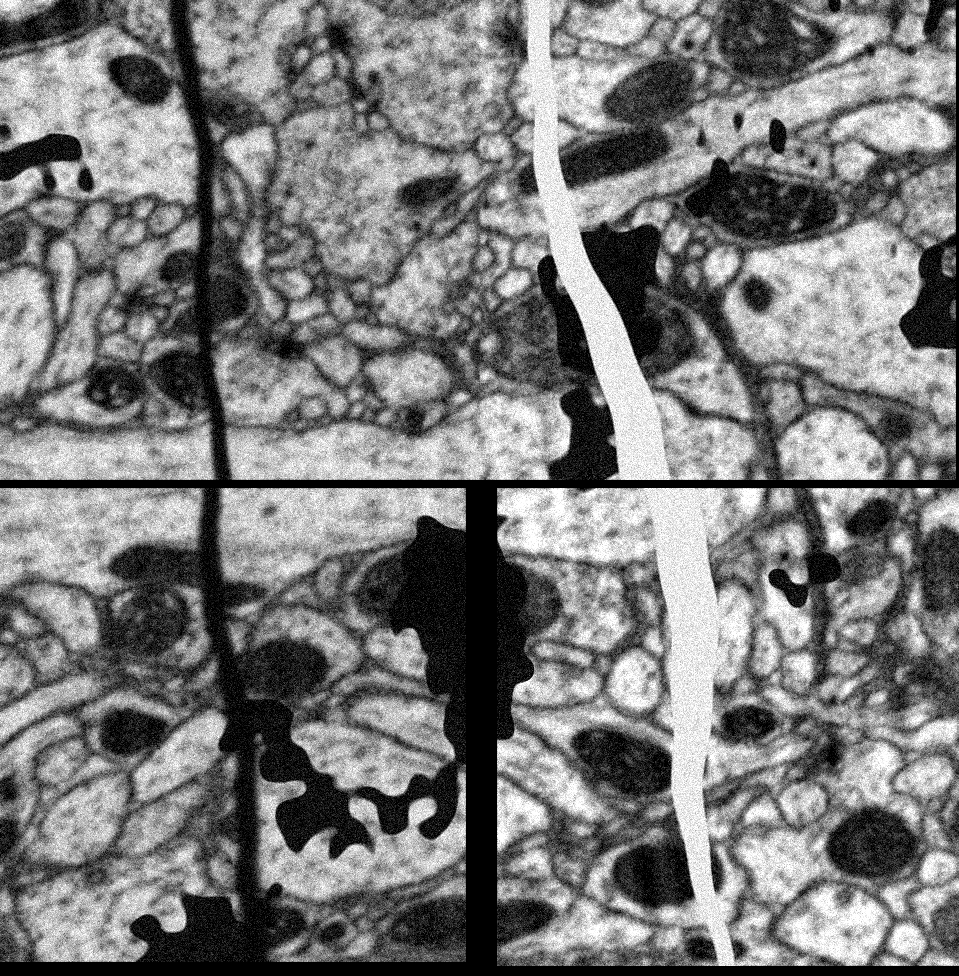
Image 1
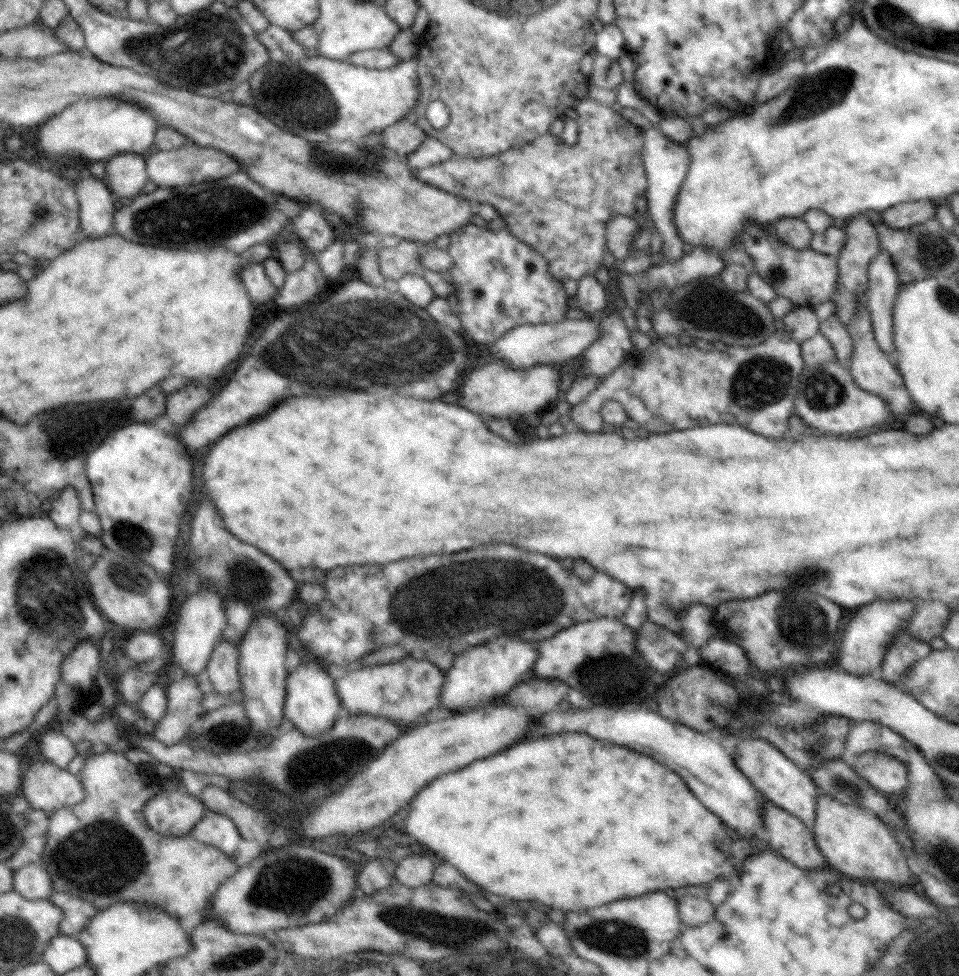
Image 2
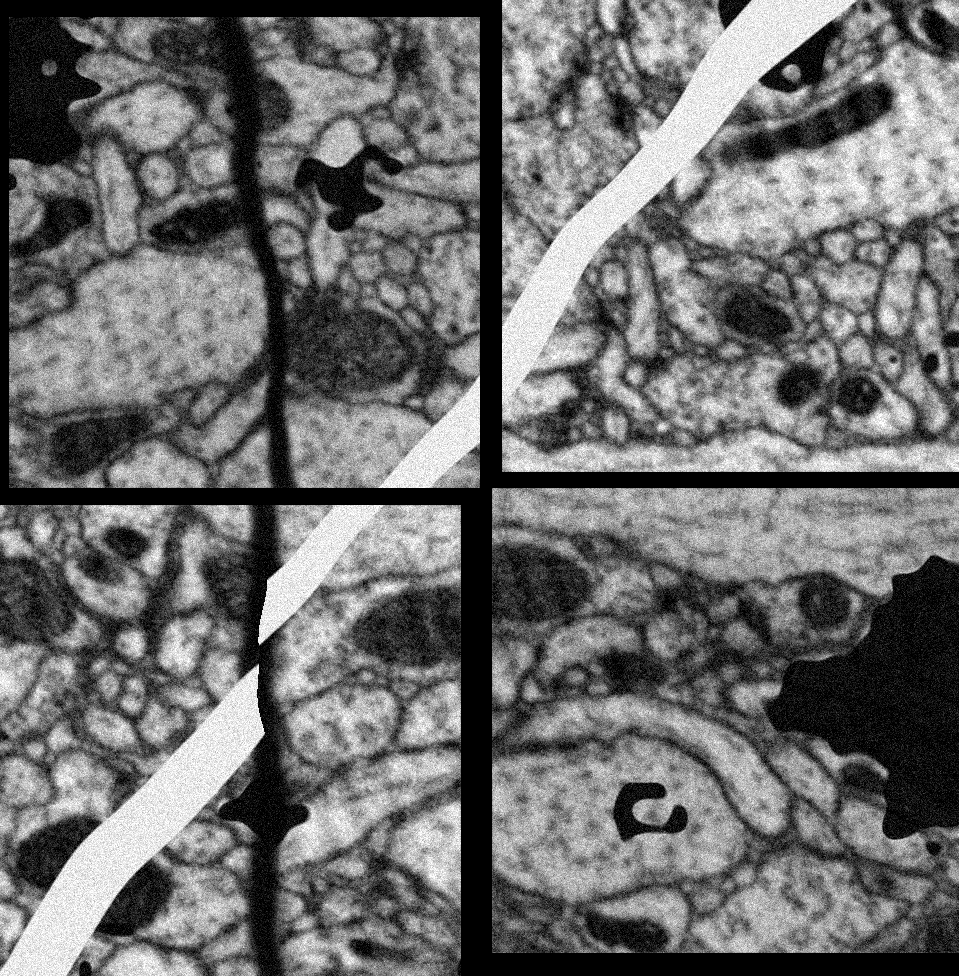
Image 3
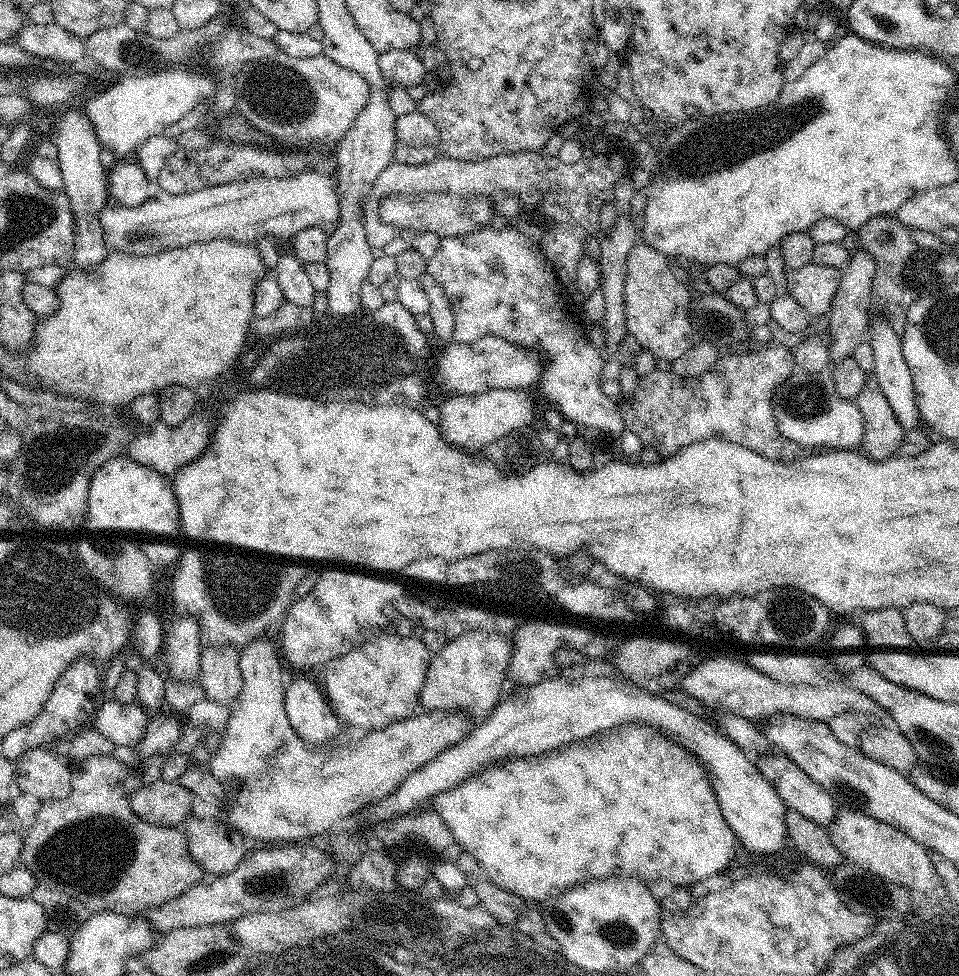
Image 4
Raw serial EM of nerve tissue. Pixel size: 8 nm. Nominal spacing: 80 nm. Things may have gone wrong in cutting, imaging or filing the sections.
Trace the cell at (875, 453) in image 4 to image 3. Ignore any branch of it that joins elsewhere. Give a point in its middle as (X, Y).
(916, 385)

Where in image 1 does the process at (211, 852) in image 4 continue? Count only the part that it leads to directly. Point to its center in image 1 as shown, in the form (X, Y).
(761, 811)

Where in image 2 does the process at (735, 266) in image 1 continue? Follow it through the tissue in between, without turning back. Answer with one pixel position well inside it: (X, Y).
(254, 279)

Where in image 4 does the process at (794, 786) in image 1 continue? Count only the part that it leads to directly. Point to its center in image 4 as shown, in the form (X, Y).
(163, 803)

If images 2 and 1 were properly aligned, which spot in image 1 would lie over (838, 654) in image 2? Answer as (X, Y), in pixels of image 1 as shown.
(117, 640)

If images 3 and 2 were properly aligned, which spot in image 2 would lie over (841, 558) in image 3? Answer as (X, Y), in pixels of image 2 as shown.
(810, 561)

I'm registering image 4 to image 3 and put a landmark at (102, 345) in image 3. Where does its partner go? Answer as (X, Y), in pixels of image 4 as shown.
(76, 348)

